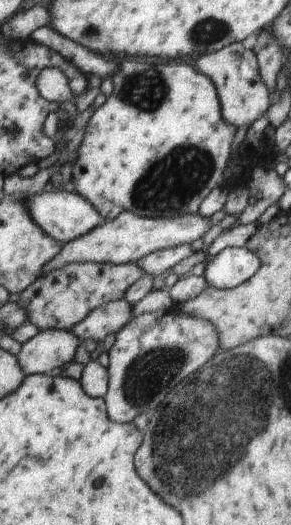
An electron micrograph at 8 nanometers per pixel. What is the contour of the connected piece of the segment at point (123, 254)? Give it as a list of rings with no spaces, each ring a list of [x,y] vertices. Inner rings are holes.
[[[121,212],[115,220],[103,220],[97,228],[76,240],[67,242],[61,253],[47,265],[41,275],[52,269],[73,262],[97,262],[131,264],[157,250],[176,248],[201,239],[212,227],[210,218],[197,213],[186,213],[179,217],[141,217],[131,212]]]

